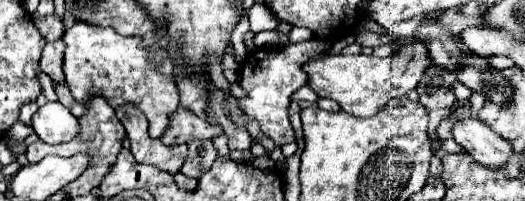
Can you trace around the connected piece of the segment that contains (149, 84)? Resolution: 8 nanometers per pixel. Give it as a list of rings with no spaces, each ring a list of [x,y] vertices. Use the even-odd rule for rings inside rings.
[[[75,23],[63,35],[65,41],[65,83],[71,95],[81,105],[87,103],[91,95],[105,97],[113,109],[121,105],[137,105],[147,121],[149,135],[161,139],[169,127],[169,117],[177,111],[179,93],[171,77],[171,63],[163,67],[153,67],[149,63],[149,51],[141,49],[141,37],[123,37],[115,29],[103,29],[87,23]]]

